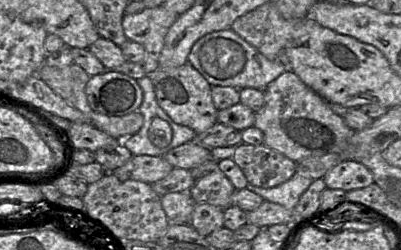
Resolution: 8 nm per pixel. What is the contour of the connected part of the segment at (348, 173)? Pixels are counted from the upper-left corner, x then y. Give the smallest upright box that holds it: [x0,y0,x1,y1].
[324,160,374,192]

